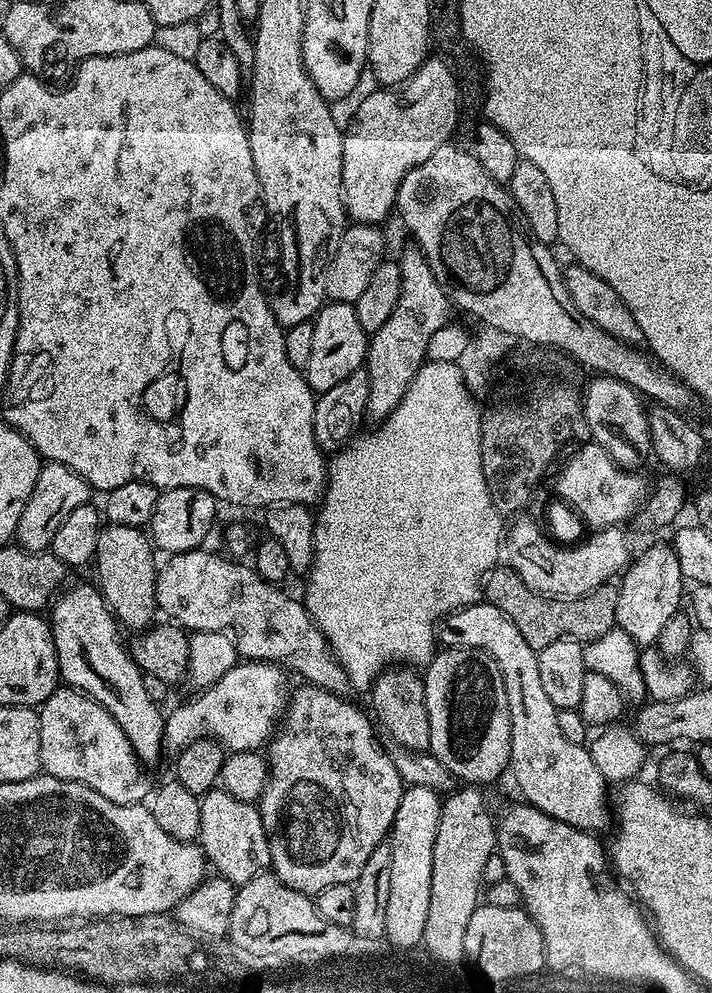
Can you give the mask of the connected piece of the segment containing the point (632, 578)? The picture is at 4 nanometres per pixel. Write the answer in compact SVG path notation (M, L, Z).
M671 543L652 544L640 557L633 559L618 580L618 610L616 627L621 628L637 646L655 645L662 634L662 626L670 622L681 611L680 599L685 599L686 581L682 566L678 566L677 555Z

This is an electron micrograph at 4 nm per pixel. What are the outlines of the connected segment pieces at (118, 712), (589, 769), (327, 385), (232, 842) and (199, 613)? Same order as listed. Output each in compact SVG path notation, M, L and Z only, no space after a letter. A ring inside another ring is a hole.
M95 583L65 587L51 605L50 623L60 679L99 702L122 726L141 765L156 764L164 752L164 716L161 705L146 694L141 672L131 651L120 641L121 629Z
M477 602L445 616L436 629L436 639L444 648L474 648L485 652L498 666L510 710L510 776L516 779L524 795L521 797L558 822L566 822L584 832L607 833L614 824L609 781L594 766L594 758L585 745L569 742L562 735L556 717L558 709L550 702L538 675L537 649L522 638L518 626L498 606Z
M325 303L316 313L312 325L314 343L306 375L313 393L319 394L338 386L338 382L346 382L350 374L359 372L365 367L370 336L362 330L362 322L358 322L355 307L350 304Z
M217 786L200 797L202 826L198 843L204 852L205 861L214 867L215 875L226 878L231 884L242 885L250 878L265 875L272 867L270 842L266 826L262 826L259 807L253 802L242 802L234 794Z
M203 547L193 552L177 552L159 565L156 574L156 607L165 617L171 618L189 633L221 632L232 637L236 651L244 660L263 660L266 664L278 664L289 673L297 672L301 681L341 694L349 691L348 675L339 658L332 653L328 639L318 630L310 618L308 609L299 599L287 596L283 587L266 582L256 573L255 567L237 562L227 555L204 552Z

